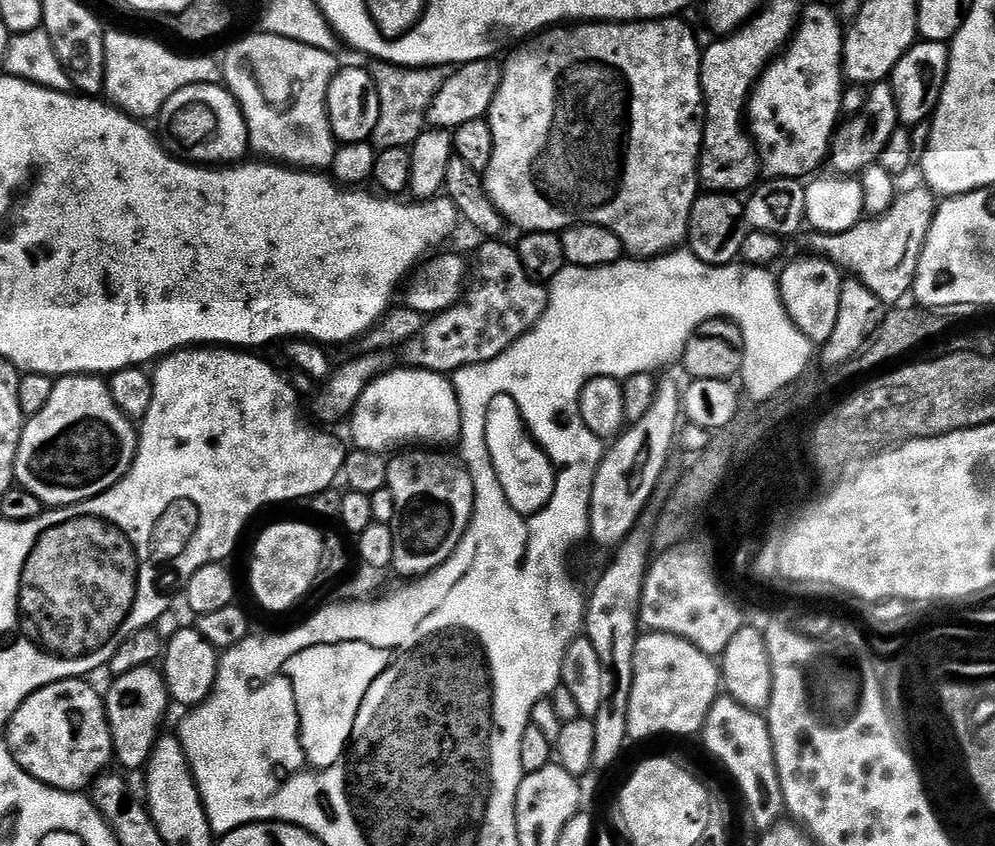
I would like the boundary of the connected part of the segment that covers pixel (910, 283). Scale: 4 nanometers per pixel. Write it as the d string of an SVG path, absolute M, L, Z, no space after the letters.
M919 187L905 196L904 193L897 195L892 208L880 219L869 223L869 228L857 226L836 236L813 231L808 240L808 248L812 251L809 253L831 260L837 268L861 280L885 305L899 305L903 301L900 299L913 291L920 251L938 207L937 197L927 187Z

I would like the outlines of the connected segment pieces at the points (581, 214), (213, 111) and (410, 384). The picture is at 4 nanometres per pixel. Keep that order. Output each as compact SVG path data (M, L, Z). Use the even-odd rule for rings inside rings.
M661 18L659 20L629 20L627 22L576 22L571 26L553 26L513 47L507 53L508 61L503 61L500 73L500 84L497 87L492 104L488 108L486 121L493 138L492 153L488 167L482 173L484 189L493 206L504 217L509 225L521 228L521 233L529 232L554 232L563 233L566 228L573 228L575 224L597 224L609 228L619 238L625 253L636 258L651 258L666 252L679 249L688 238L688 223L692 213L692 204L698 195L698 169L700 167L700 147L704 137L704 95L700 85L700 57L701 45L696 45L696 40L688 36L680 18ZM564 70L564 104L558 92L558 72ZM564 118L564 228L560 224L560 216L556 210L542 206L540 200L532 200L534 192L528 184L528 172L522 168L536 156L540 146L546 138L546 126L550 122L548 138L556 138L558 124Z
M223 83L218 84L191 84L174 94L160 108L158 123L164 127L164 132L170 139L176 140L180 136L179 120L180 111L189 112L192 117L189 118L190 128L186 129L184 136L193 144L189 150L187 159L201 166L232 166L245 159L244 155L249 155L250 145L248 143L248 123L244 120L244 112L240 104L228 91ZM212 126L218 126L216 134L208 138L208 144L200 144L206 128L212 130ZM210 148L210 158L208 152Z
M403 366L397 372L385 371L372 380L350 413L352 440L356 448L367 452L392 454L413 446L440 446L443 440L455 441L460 434L460 403L453 381L447 375L427 372L425 368Z

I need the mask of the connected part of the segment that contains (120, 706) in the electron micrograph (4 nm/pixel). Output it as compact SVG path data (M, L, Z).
M152 667L129 668L127 672L119 673L115 677L116 681L108 688L108 696L106 692L103 697L104 711L108 713L113 757L118 764L120 762L130 770L147 765L158 739L160 723L170 705L168 685L164 682L161 669Z

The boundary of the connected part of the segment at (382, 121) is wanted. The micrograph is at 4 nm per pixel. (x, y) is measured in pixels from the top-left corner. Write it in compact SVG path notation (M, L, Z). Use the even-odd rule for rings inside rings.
M376 62L371 65L370 75L374 85L374 100L380 103L380 117L374 120L370 128L370 140L377 149L385 148L408 148L417 140L420 135L426 131L426 117L428 115L428 107L434 98L434 94L438 94L438 90L444 84L446 75L443 67L439 68L401 68L398 64L385 64Z

